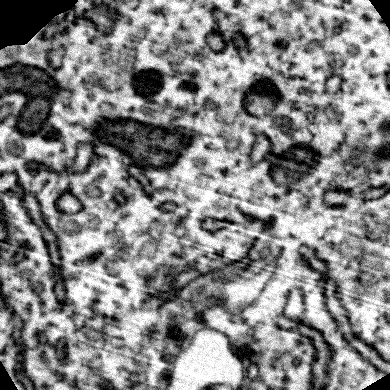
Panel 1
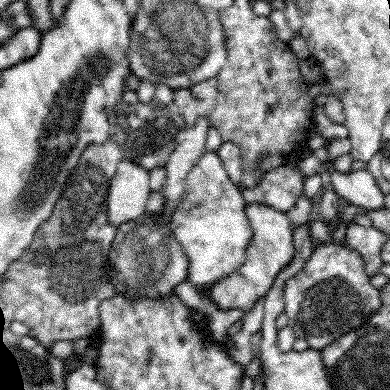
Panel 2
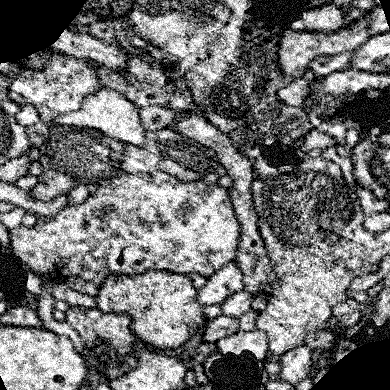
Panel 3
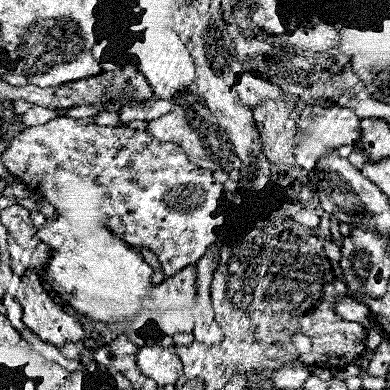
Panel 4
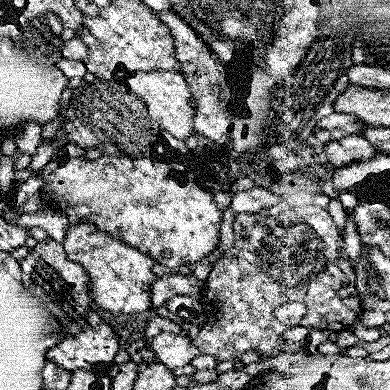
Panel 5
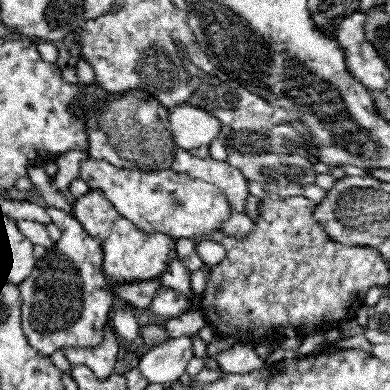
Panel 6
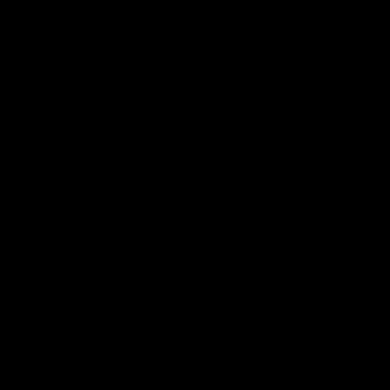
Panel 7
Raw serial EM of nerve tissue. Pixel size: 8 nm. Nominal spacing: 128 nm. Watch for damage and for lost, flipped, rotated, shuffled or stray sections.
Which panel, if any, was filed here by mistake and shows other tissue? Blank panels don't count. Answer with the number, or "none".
1

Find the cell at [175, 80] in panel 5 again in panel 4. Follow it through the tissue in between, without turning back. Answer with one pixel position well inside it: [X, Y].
[163, 55]

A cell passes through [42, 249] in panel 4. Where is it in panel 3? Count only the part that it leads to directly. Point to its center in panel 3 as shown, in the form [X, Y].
[109, 339]

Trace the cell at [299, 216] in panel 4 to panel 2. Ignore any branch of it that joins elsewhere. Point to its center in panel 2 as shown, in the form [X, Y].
[229, 153]

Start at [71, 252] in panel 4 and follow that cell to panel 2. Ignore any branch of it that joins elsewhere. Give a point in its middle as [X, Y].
[273, 248]

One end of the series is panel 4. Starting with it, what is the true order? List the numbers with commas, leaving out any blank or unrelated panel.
4, 3, 5, 6, 2

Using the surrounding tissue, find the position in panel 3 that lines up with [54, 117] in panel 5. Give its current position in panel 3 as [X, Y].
[34, 182]

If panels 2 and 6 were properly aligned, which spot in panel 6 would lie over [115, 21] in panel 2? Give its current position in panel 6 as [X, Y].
[385, 169]

